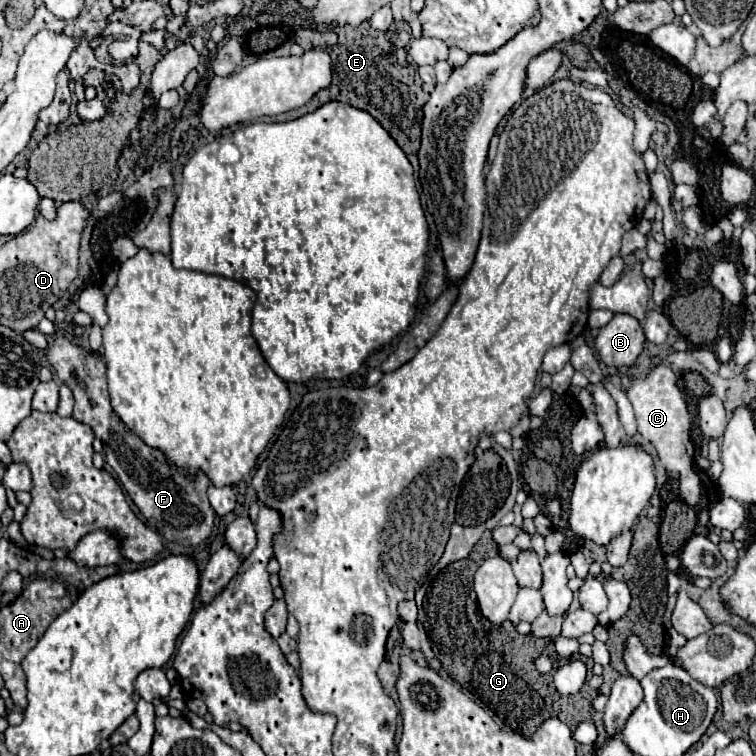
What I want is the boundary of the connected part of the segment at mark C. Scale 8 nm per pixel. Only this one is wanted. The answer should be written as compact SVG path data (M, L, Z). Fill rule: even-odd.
M657 364L649 376L633 382L627 389L627 397L635 410L637 434L641 438L645 438L647 442L651 442L651 446L655 448L659 462L665 470L679 474L681 496L689 506L695 506L701 498L701 484L699 484L699 476L693 468L693 444L689 438L691 416L689 416L683 392L679 390L679 384L677 384L679 376L667 364Z

